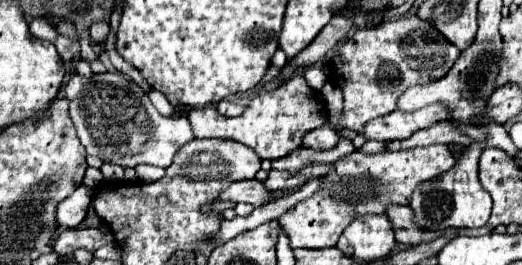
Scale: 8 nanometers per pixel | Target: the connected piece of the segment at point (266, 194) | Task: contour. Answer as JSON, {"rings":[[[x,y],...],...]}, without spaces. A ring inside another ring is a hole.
{"rings":[[[251,179],[251,181],[239,181],[239,183],[231,183],[233,187],[229,187],[227,191],[223,191],[221,195],[221,201],[245,201],[245,203],[251,203],[253,207],[259,207],[259,205],[265,205],[265,203],[271,203],[275,197],[271,191],[267,191],[263,187],[261,181],[257,179]]]}

